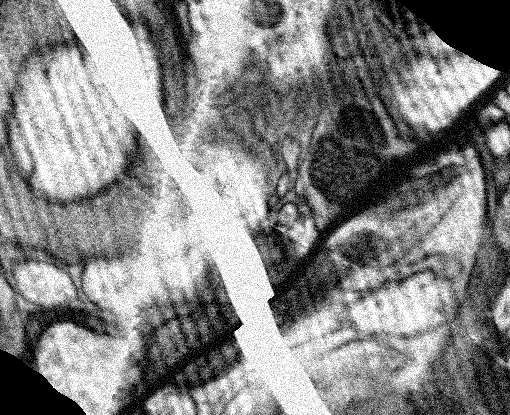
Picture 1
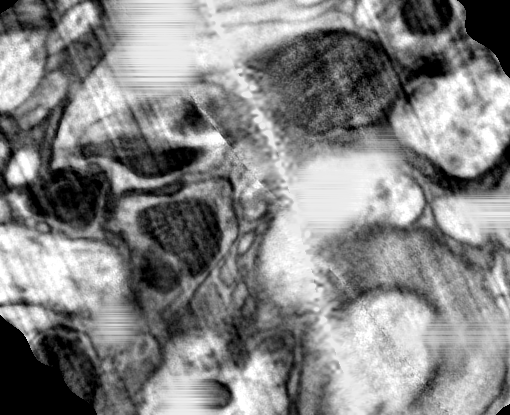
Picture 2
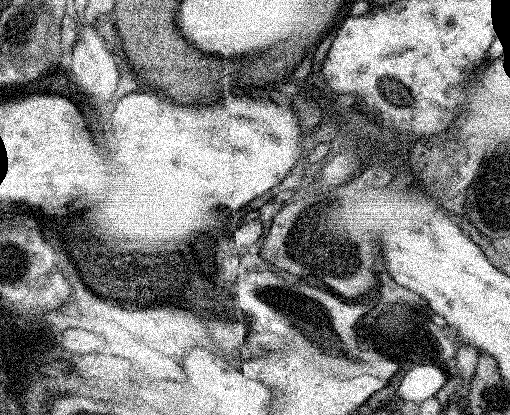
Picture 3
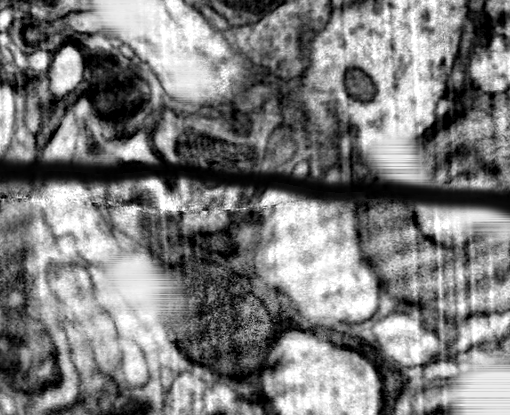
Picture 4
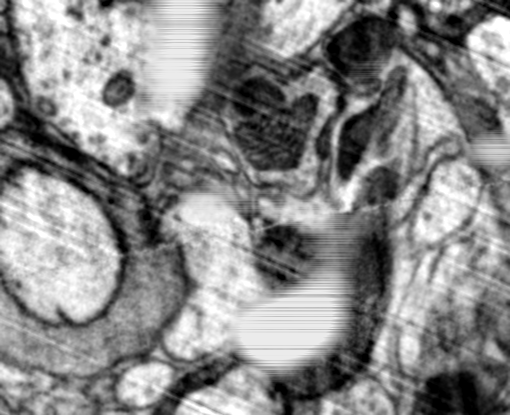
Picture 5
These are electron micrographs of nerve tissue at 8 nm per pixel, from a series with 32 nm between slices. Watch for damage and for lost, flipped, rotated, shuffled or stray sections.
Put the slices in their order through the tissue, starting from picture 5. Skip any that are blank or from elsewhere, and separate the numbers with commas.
5, 1, 2, 4, 3

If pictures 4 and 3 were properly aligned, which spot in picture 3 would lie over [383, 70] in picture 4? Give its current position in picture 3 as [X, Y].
[404, 66]

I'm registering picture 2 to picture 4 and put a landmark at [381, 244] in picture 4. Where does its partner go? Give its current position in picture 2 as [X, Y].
[377, 253]

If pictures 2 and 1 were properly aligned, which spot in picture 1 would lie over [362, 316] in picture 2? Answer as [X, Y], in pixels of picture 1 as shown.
[102, 158]

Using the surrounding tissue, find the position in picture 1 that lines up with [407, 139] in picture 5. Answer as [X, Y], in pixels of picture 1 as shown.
[421, 227]

